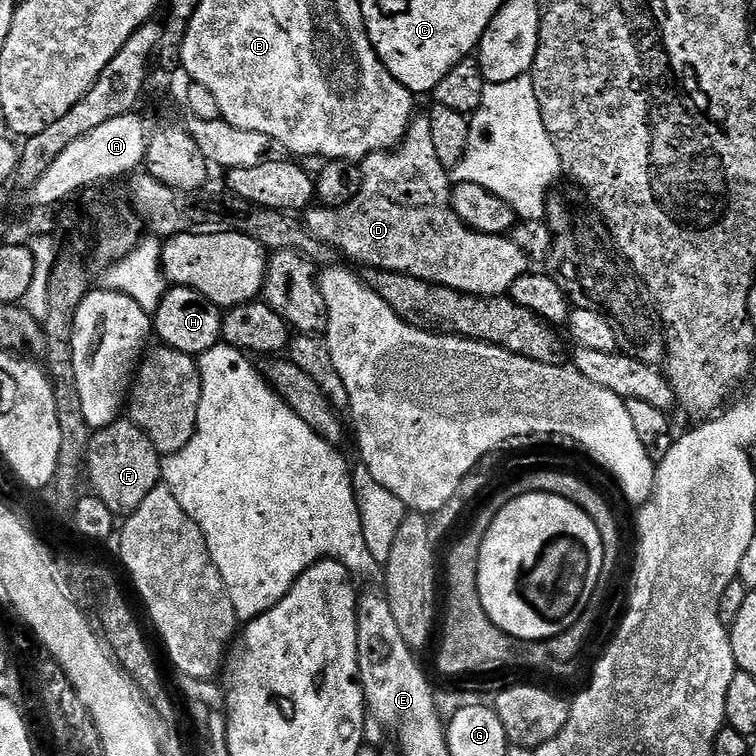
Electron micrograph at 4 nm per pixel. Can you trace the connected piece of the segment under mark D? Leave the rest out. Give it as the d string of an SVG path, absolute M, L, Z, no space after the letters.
M416 114L404 139L395 148L372 152L366 157L362 190L358 190L358 198L354 198L354 202L346 202L346 206L337 208L313 206L303 213L302 220L312 235L336 249L341 257L357 260L360 266L410 274L471 296L511 293L514 282L530 271L529 256L507 235L491 236L466 226L452 209L453 187L449 169L438 162L438 149L430 135L430 118L427 114Z

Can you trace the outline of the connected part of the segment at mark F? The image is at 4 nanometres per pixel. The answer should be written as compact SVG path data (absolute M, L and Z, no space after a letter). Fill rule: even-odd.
M130 418L116 419L105 428L95 429L88 437L86 480L92 483L94 495L102 498L117 518L127 518L146 502L146 494L161 483L162 453Z

